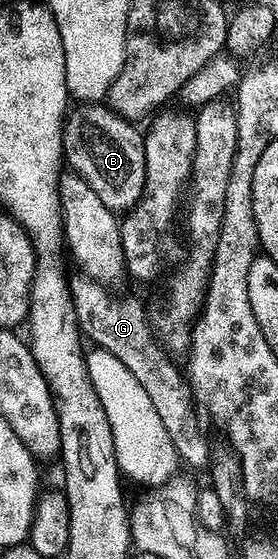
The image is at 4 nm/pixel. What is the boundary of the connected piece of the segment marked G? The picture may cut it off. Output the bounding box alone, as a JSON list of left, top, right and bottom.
[70,278,210,468]

